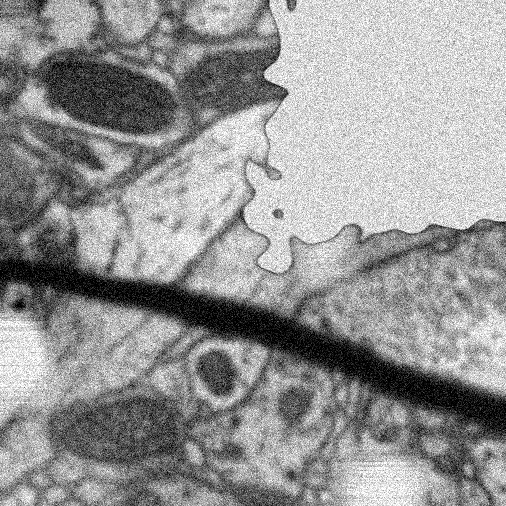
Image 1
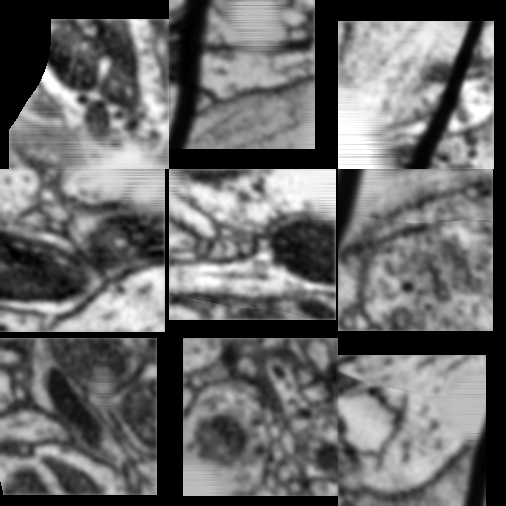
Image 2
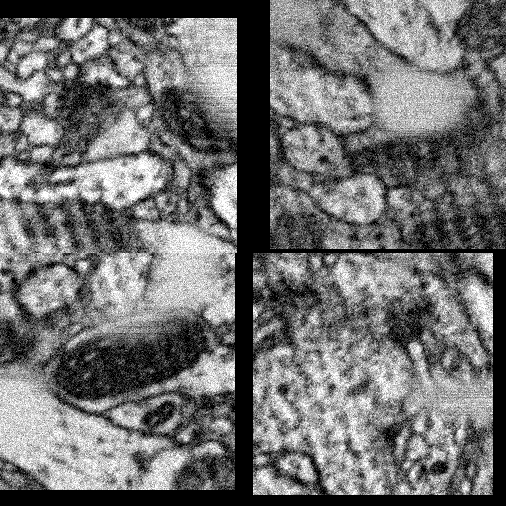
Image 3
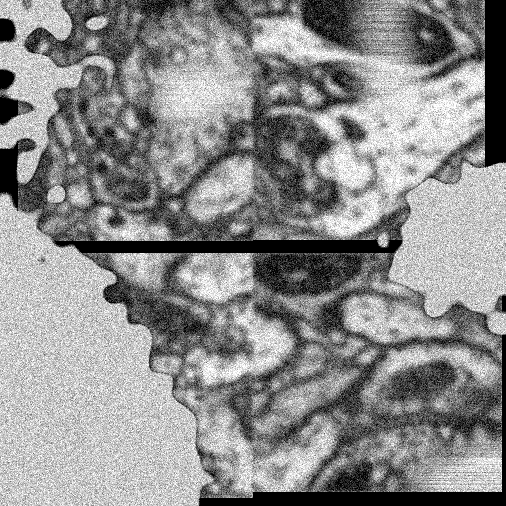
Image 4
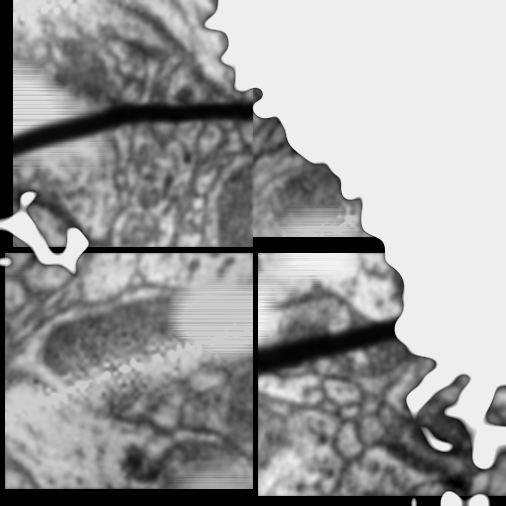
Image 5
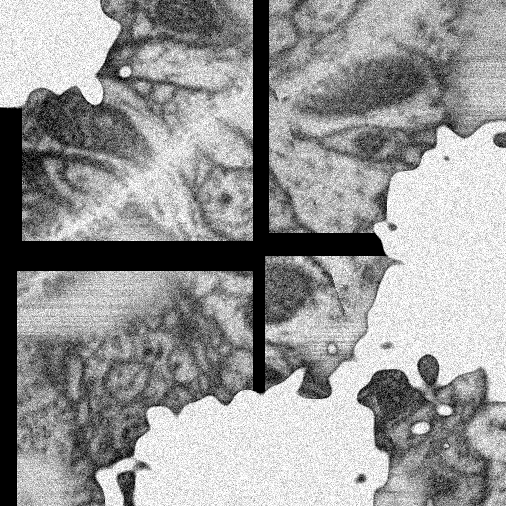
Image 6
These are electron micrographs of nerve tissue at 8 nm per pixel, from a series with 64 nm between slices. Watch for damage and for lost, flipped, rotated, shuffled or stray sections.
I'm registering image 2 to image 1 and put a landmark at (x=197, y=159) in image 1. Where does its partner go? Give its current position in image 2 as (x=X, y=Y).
(x=98, y=321)

